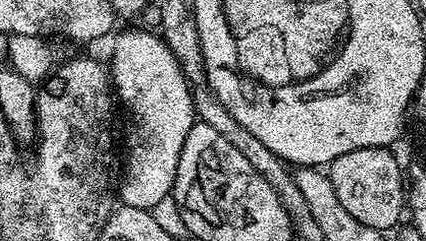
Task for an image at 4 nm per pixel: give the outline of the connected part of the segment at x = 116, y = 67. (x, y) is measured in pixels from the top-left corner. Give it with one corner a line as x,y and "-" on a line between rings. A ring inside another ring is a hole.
127,30
124,34
116,33
115,47
111,50
109,73
114,93
123,101
125,109
131,113
131,122
135,127
131,130
131,143
127,146
127,167
123,170
123,187
118,187
117,198
129,208
151,210
161,200
172,197
177,176
177,160
181,156
181,148
185,144
185,136
189,136
197,119
190,88
182,74
178,60
158,33
150,34
147,30

